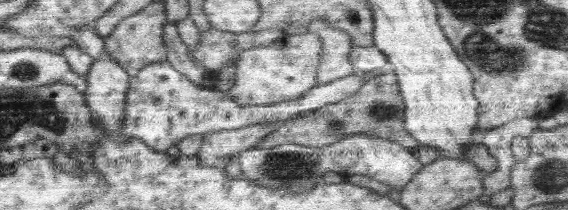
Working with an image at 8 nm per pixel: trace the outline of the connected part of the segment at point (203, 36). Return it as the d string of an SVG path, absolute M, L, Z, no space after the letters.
M211 27L200 33L199 45L190 53L190 58L197 68L202 65L204 69L208 69L209 76L217 77L219 71L222 71L230 61L240 57L241 52L271 45L284 37L285 31L279 28L234 34Z

